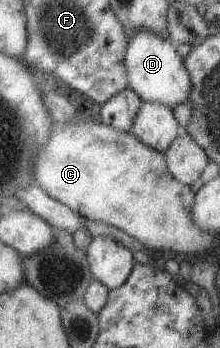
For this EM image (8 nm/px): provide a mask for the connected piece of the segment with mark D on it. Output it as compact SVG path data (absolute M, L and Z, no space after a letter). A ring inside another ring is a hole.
M136 30L134 36L127 39L124 52L124 68L130 87L141 102L155 102L168 108L189 102L190 79L182 58L176 53L176 44L162 38L150 30Z

